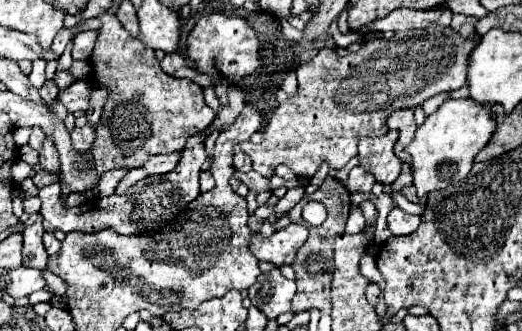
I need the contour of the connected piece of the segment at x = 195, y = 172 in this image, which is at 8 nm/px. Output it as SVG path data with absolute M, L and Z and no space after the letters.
M236 85L229 86L227 91L227 105L221 105L217 111L217 117L209 125L209 129L195 133L191 139L187 139L187 145L181 151L181 159L177 167L171 173L159 175L159 177L145 177L137 181L133 187L127 189L123 195L109 195L101 197L97 201L83 203L81 207L75 209L65 209L63 199L61 199L61 185L51 183L43 189L39 189L39 199L41 199L41 215L43 215L43 227L45 231L55 231L61 229L63 233L69 231L81 231L81 233L99 233L103 229L113 229L119 235L141 235L141 233L151 233L173 221L179 211L185 211L185 207L201 193L199 191L199 173L201 173L201 163L205 161L205 135L207 131L223 131L227 129L233 120L237 118L239 112L244 108L245 94Z

